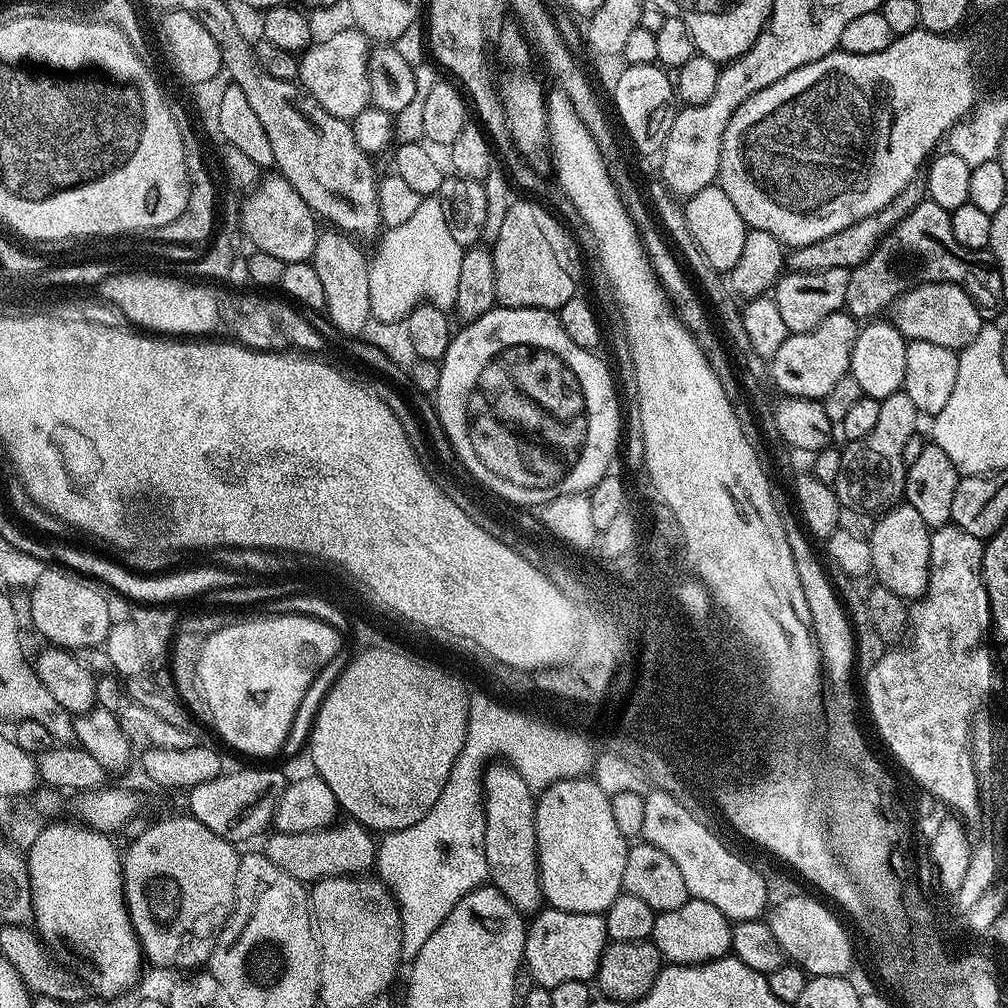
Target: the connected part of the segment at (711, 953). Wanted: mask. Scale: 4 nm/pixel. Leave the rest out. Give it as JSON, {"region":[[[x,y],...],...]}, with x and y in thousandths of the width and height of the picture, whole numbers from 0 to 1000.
{"region":[[[684,891],[673,903],[652,908],[646,934],[663,956],[699,956],[725,945],[726,917],[712,899]]]}

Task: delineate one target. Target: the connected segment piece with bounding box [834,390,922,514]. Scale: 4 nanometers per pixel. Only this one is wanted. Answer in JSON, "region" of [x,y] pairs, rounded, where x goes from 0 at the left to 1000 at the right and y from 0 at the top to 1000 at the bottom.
{"region":[[[895,387],[888,389],[873,398],[871,416],[863,431],[859,431],[859,435],[840,438],[836,445],[835,470],[831,470],[827,481],[829,492],[838,505],[850,504],[853,508],[876,510],[894,499],[899,467],[896,447],[903,433],[911,429],[909,416],[914,416],[914,413],[903,391]]]}

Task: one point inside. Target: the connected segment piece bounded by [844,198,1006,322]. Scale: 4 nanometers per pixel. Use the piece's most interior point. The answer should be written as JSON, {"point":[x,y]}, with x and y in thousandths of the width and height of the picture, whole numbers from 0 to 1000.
{"point":[915,247]}

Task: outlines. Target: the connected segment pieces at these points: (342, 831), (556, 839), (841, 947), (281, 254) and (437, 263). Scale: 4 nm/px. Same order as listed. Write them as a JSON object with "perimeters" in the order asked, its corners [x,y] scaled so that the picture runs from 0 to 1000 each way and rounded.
{"perimeters":[[[[345,812],[342,814],[342,817],[333,815],[323,821],[296,827],[271,824],[270,830],[260,838],[260,844],[268,855],[272,855],[272,859],[284,863],[284,867],[299,875],[321,873],[324,869],[364,866],[373,856],[374,834],[370,826],[352,813]]],[[[587,772],[554,774],[539,783],[532,794],[532,854],[536,856],[536,881],[547,900],[573,907],[598,907],[619,880],[617,863],[621,863],[624,834],[609,816],[605,791]]],[[[791,887],[769,894],[761,906],[760,915],[768,931],[772,931],[772,938],[776,938],[779,949],[794,957],[803,969],[840,969],[845,960],[845,933],[833,918],[832,911],[820,901],[822,898],[816,892],[806,889]]],[[[265,175],[245,191],[246,199],[238,210],[238,222],[251,242],[249,245],[255,250],[270,252],[282,261],[307,259],[317,231],[313,210],[281,175]]],[[[421,196],[415,208],[397,224],[384,227],[377,240],[373,255],[368,255],[365,264],[370,317],[379,320],[402,318],[413,305],[422,300],[439,308],[451,307],[460,247],[450,240],[436,197]]]]}

